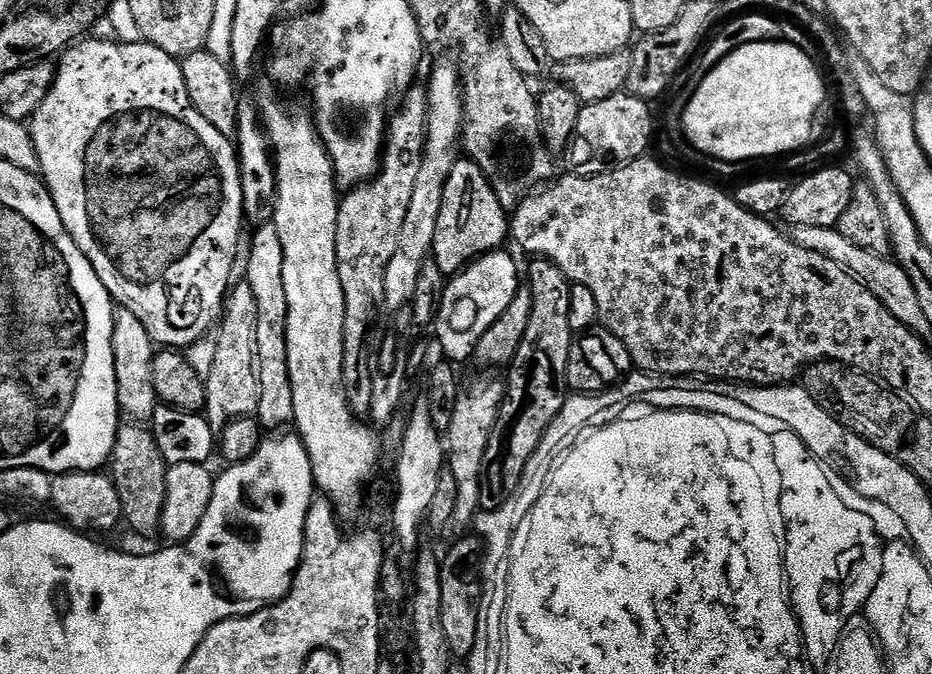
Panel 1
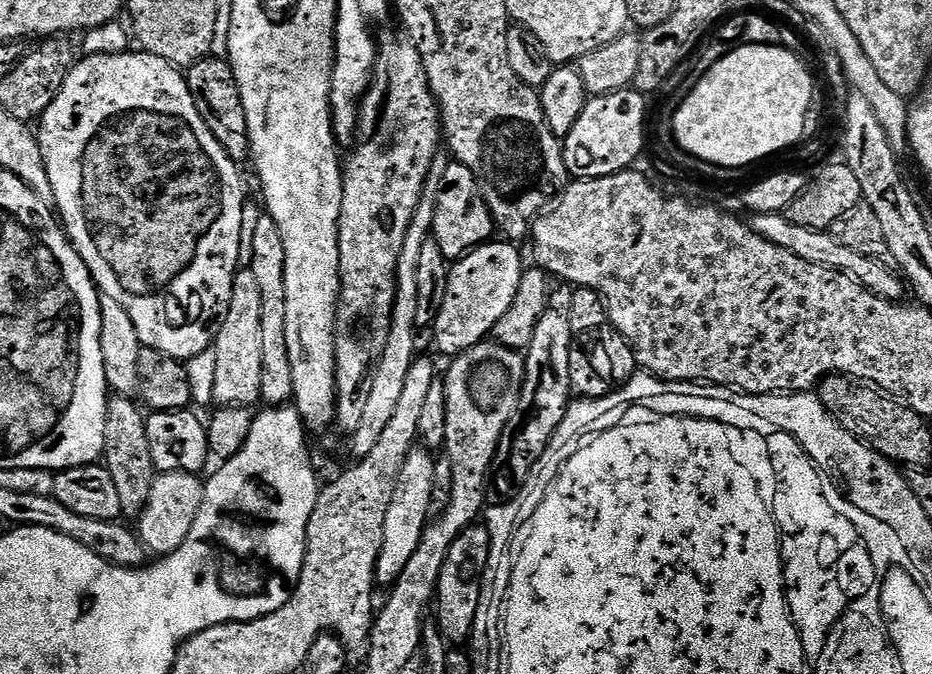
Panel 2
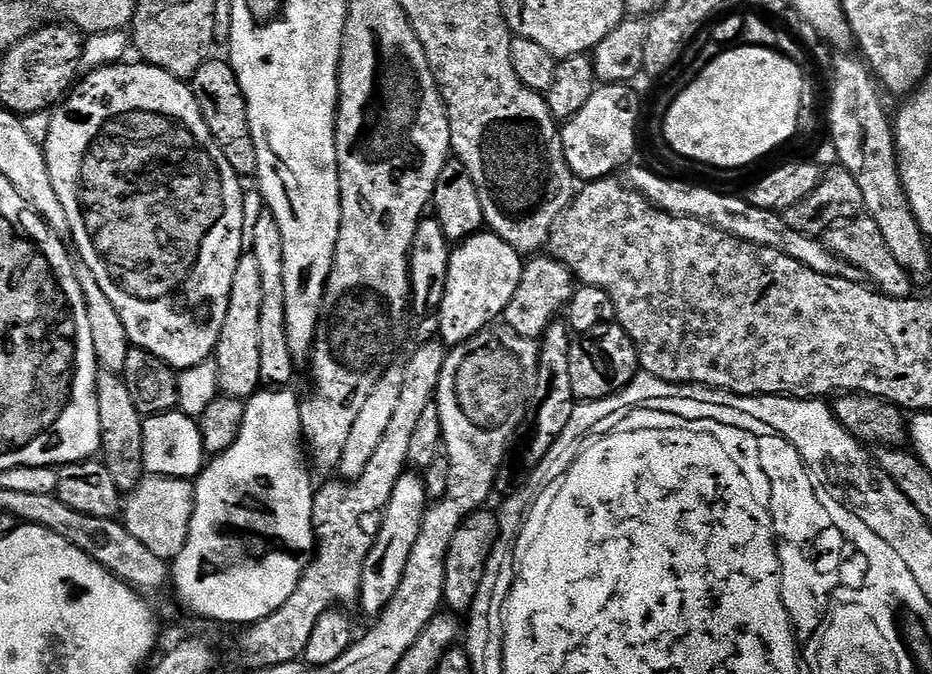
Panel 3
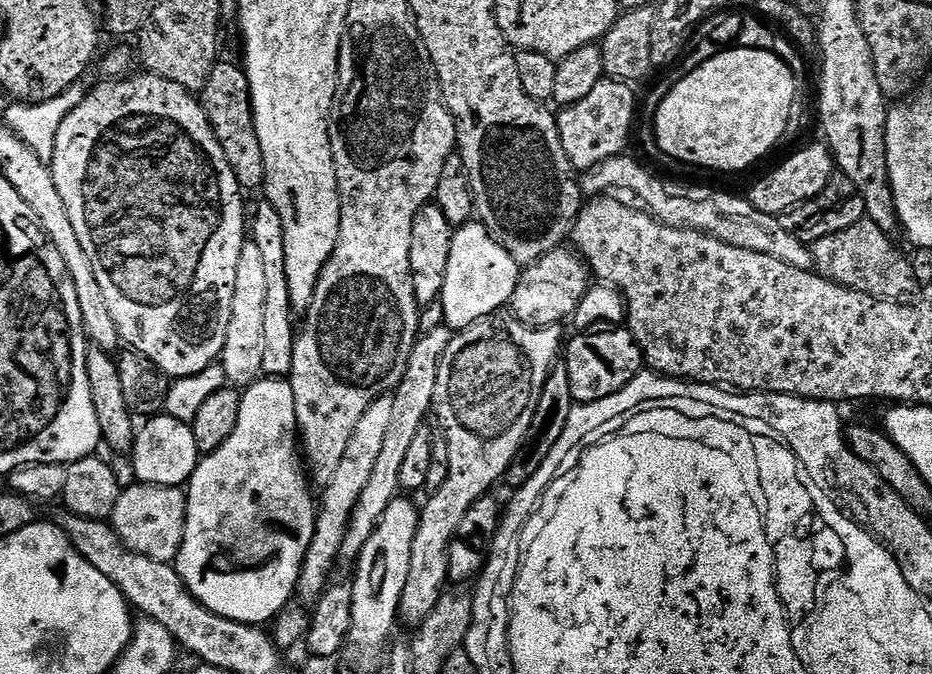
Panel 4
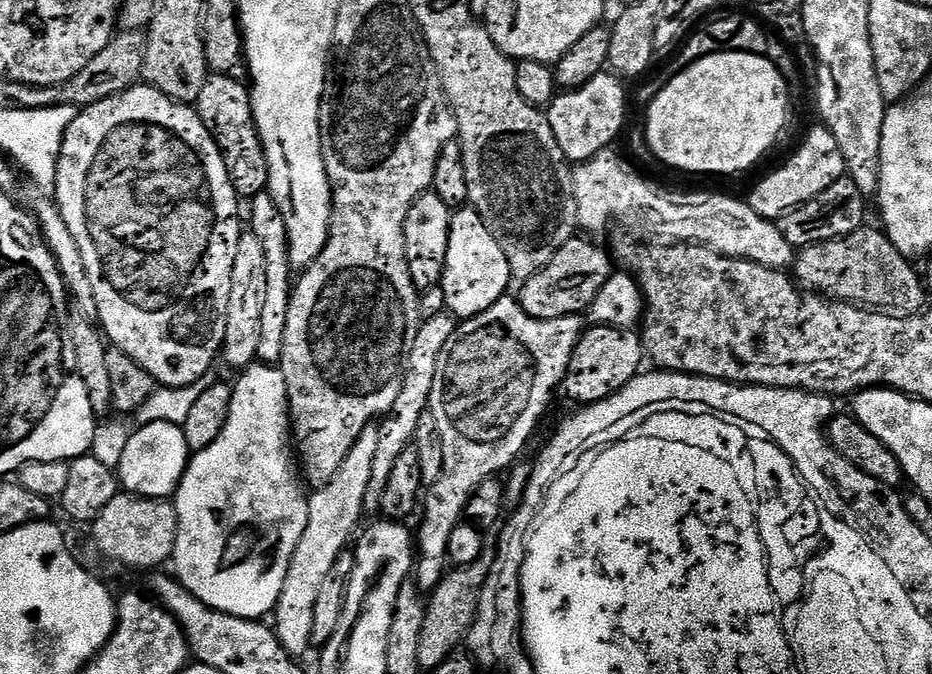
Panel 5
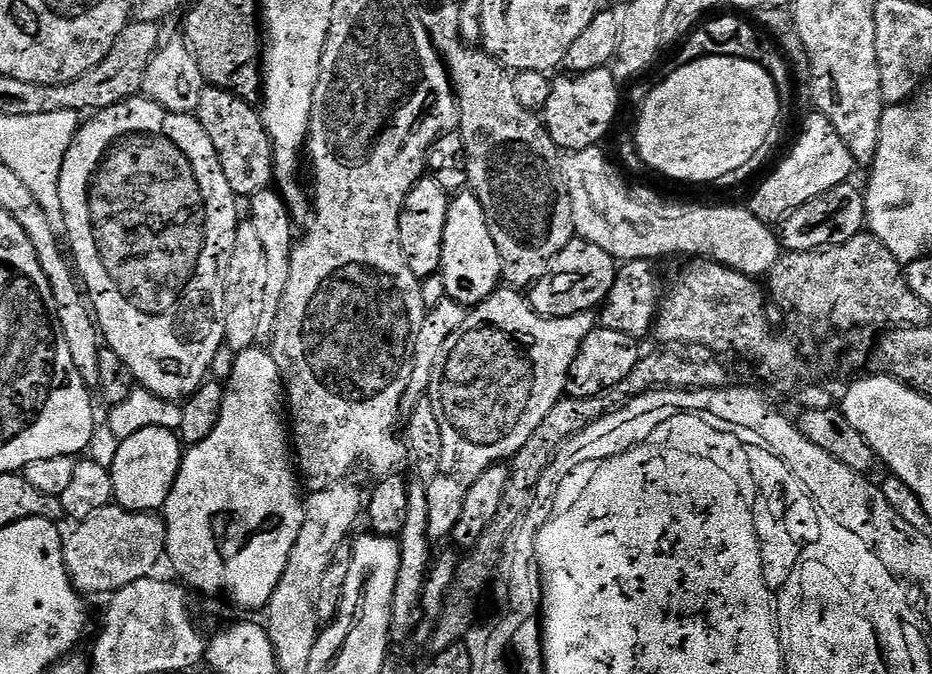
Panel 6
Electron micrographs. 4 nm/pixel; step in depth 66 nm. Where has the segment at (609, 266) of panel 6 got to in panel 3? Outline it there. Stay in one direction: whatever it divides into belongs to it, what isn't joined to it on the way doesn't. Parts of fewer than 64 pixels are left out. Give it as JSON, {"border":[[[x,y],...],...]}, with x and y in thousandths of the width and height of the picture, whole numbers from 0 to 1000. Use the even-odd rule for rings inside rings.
{"border":[[[591,377],[572,378],[563,390],[560,412],[556,418],[556,430],[552,430],[552,442],[547,442],[543,454],[539,470],[540,479],[547,490],[552,490],[552,496],[578,506],[584,491],[600,470],[597,467],[600,463],[602,467],[608,458],[615,432],[614,402],[603,387]]]}

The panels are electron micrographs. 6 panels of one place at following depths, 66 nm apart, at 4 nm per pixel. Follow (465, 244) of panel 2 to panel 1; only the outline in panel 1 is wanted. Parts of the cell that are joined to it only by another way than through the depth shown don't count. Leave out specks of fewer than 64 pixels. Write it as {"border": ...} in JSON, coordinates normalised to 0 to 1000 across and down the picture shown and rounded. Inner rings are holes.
{"border":[[[501,234],[490,236],[487,252],[474,288],[474,312],[470,318],[470,337],[466,340],[462,384],[484,412],[498,402],[506,387],[524,374],[542,366],[541,355],[547,350],[547,320],[539,306],[528,272],[517,258],[511,242]]]}

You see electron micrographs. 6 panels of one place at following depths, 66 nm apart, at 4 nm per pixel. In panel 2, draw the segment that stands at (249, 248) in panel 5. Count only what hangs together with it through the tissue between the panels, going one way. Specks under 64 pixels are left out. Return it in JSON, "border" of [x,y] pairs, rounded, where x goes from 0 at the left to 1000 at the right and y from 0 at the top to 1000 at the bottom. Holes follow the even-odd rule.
{"border":[[[262,395],[254,402],[247,430],[245,457],[240,461],[230,493],[230,515],[233,522],[229,579],[231,598],[236,602],[278,601],[281,579],[281,435],[279,435],[277,417],[273,412],[269,396]]]}

